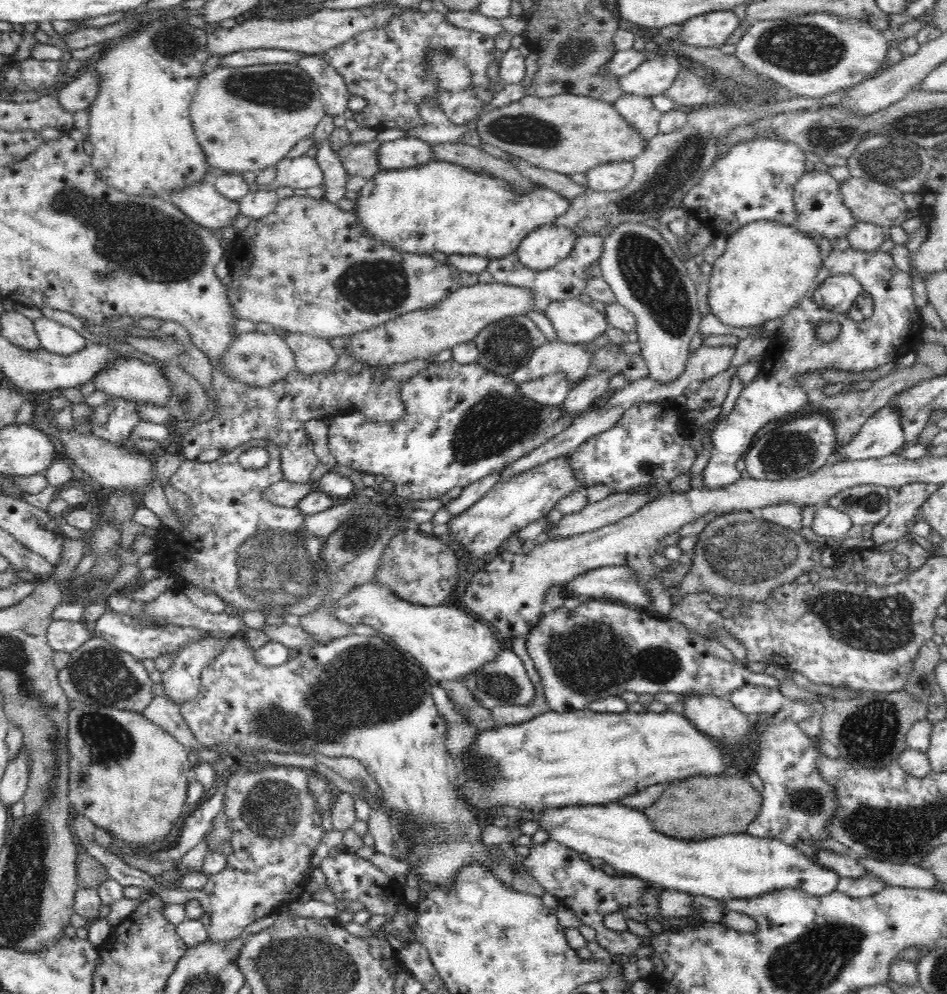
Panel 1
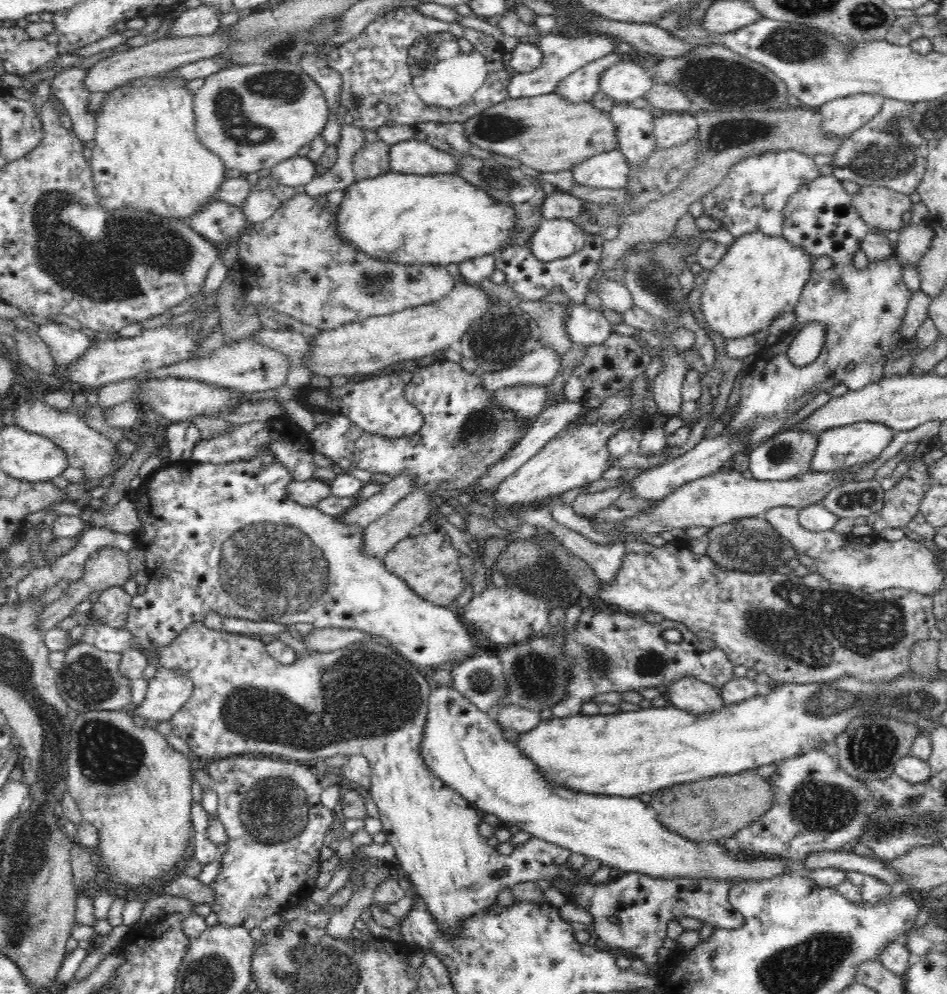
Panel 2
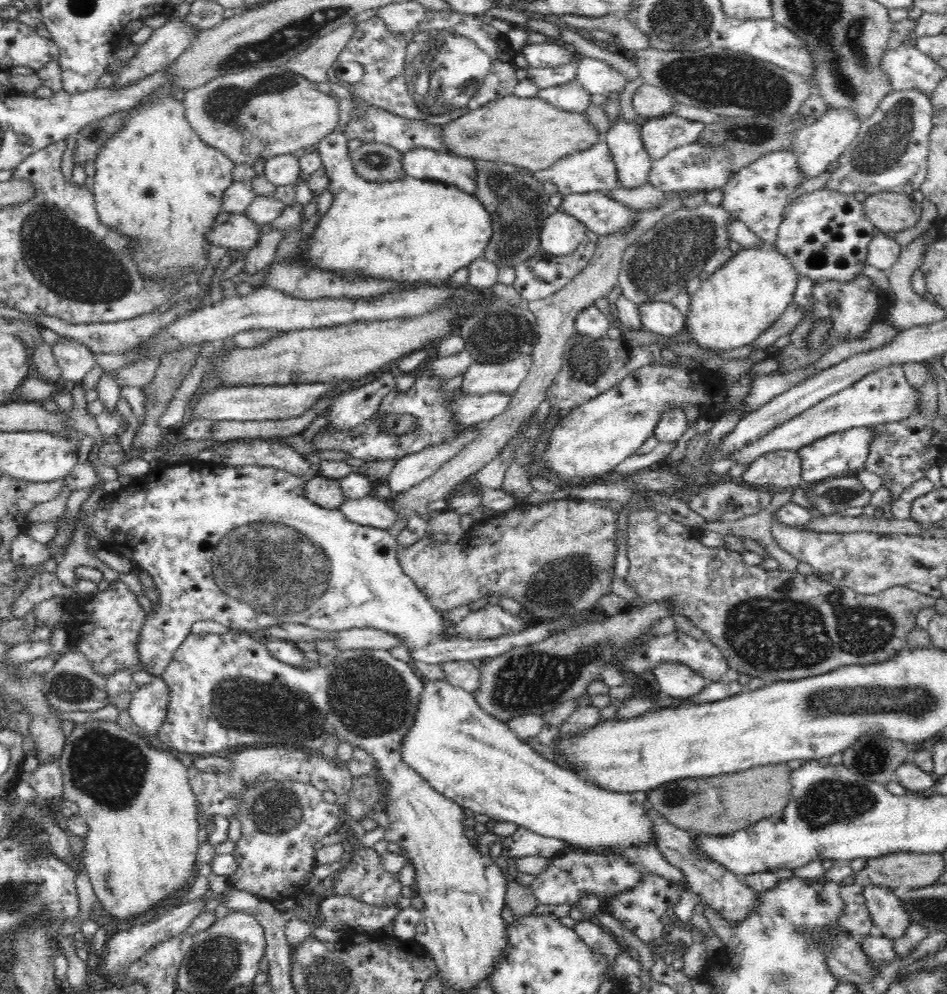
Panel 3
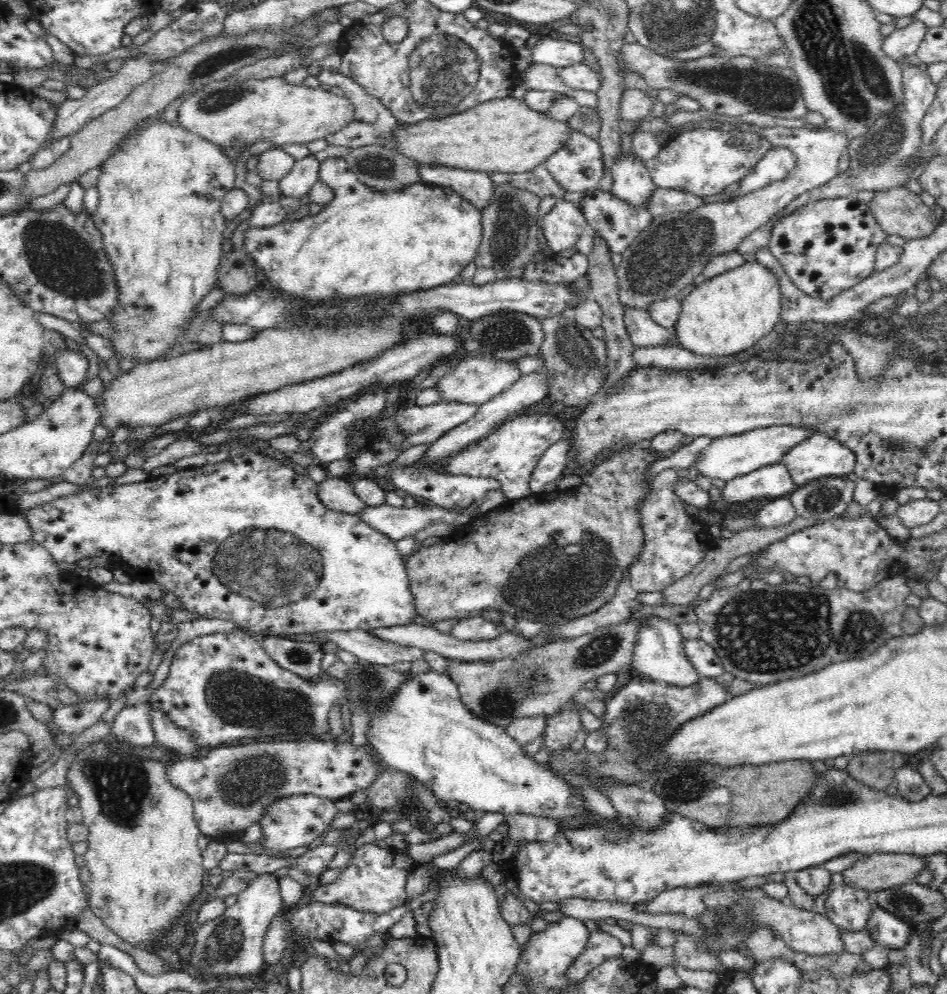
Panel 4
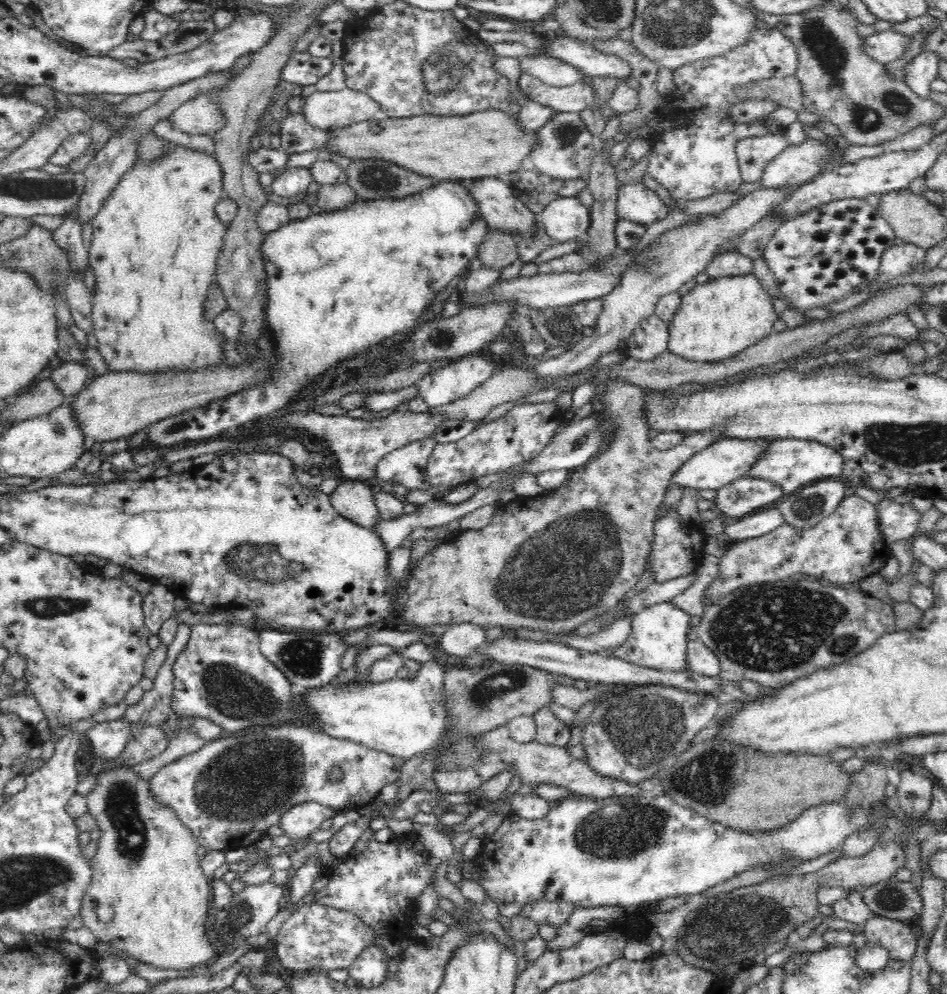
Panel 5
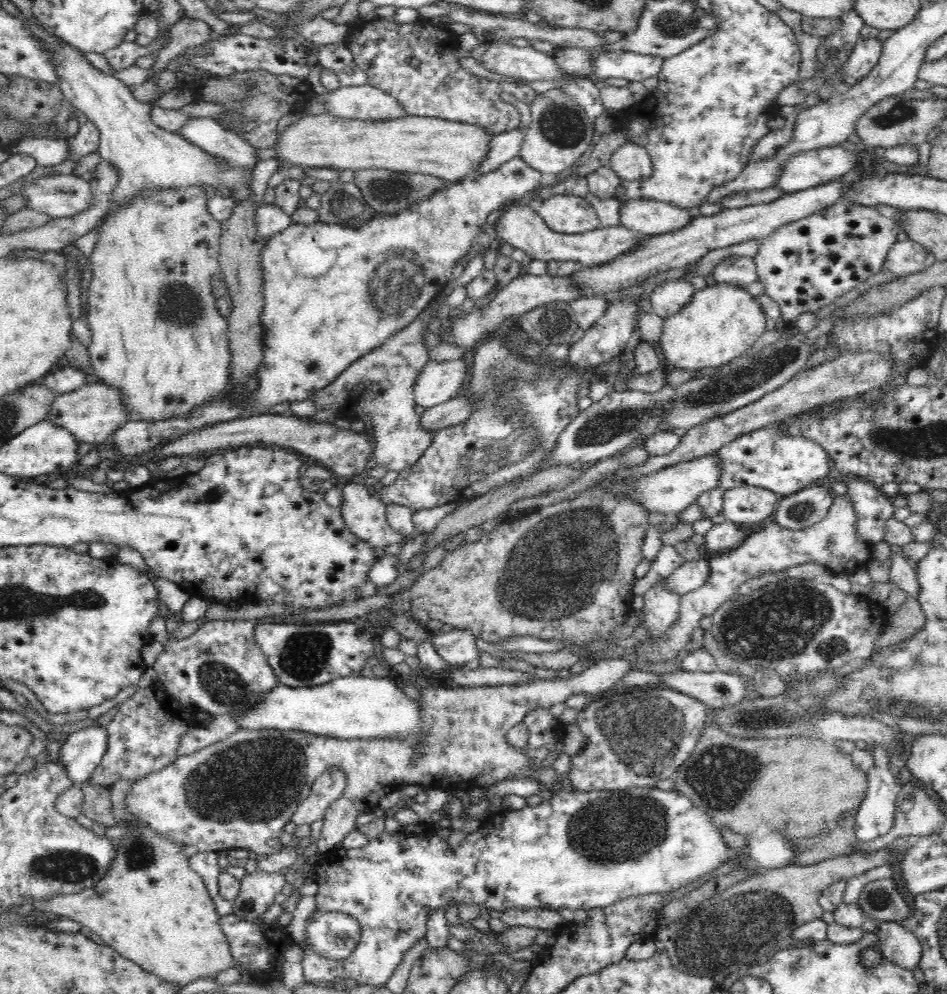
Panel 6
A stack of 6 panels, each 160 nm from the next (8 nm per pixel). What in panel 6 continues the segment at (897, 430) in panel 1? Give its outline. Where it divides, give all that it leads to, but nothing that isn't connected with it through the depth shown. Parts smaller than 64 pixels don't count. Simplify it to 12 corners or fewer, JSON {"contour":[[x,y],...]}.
{"contour":[[783,421],[713,454],[720,487],[790,496],[828,476],[817,442]]}

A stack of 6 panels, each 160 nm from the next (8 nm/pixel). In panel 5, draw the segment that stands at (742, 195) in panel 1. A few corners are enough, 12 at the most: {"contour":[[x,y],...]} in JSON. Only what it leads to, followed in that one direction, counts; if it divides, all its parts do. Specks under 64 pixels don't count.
{"contour":[[817,139],[788,145],[765,164],[760,184],[802,186],[832,154]]}

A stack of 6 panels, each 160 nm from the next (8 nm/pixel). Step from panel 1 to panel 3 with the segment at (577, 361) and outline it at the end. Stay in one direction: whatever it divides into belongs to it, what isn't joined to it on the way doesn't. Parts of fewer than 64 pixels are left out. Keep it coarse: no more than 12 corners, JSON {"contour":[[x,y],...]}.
{"contour":[[532,355],[504,364],[473,362],[464,395],[514,395],[532,368]]}

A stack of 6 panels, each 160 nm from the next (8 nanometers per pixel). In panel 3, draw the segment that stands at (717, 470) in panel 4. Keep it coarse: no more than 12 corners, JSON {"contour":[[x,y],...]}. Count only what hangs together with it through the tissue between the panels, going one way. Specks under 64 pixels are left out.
{"contour":[[884,366],[729,459],[801,449],[835,432],[915,416],[920,392]]}

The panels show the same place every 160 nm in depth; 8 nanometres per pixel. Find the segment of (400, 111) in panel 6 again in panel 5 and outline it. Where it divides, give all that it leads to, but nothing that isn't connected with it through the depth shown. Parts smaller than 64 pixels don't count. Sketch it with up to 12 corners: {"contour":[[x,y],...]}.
{"contour":[[348,87],[304,99],[305,122],[323,131],[383,115]]}

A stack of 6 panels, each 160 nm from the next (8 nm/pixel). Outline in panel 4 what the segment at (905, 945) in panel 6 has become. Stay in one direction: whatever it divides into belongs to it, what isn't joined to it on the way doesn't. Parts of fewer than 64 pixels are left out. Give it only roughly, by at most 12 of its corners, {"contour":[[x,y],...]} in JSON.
{"contour":[[878,903],[867,927],[877,946],[903,947],[913,932]]}

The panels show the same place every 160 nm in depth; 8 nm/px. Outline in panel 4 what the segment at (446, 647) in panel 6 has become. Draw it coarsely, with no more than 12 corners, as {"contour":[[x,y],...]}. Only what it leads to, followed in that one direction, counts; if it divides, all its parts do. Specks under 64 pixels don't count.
{"contour":[[481,614],[459,616],[458,640],[486,641],[506,633]]}

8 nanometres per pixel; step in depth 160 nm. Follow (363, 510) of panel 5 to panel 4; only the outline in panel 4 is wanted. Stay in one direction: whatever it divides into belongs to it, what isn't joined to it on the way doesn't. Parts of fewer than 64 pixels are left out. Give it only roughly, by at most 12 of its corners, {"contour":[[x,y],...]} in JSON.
{"contour":[[329,475],[317,484],[320,502],[357,515],[366,504],[350,481]]}

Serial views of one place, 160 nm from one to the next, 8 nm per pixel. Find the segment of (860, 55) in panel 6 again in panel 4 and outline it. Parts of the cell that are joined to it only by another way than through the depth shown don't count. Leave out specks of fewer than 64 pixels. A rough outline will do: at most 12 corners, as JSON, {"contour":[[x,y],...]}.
{"contour":[[914,18],[884,38],[884,53],[897,63],[915,55],[928,28]]}

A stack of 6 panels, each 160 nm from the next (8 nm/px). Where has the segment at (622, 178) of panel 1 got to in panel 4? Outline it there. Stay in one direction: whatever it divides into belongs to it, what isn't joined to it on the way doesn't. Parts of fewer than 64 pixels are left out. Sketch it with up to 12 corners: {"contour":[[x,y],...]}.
{"contour":[[577,130],[544,160],[568,192],[603,187],[600,141]]}

